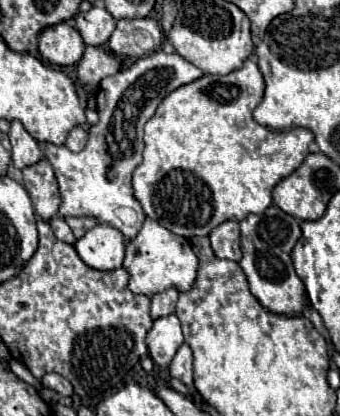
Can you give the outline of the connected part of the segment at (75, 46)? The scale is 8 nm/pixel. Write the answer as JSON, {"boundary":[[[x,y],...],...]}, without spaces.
{"boundary":[[[69,23],[47,27],[39,35],[39,53],[53,65],[75,65],[83,57],[83,37]]]}

